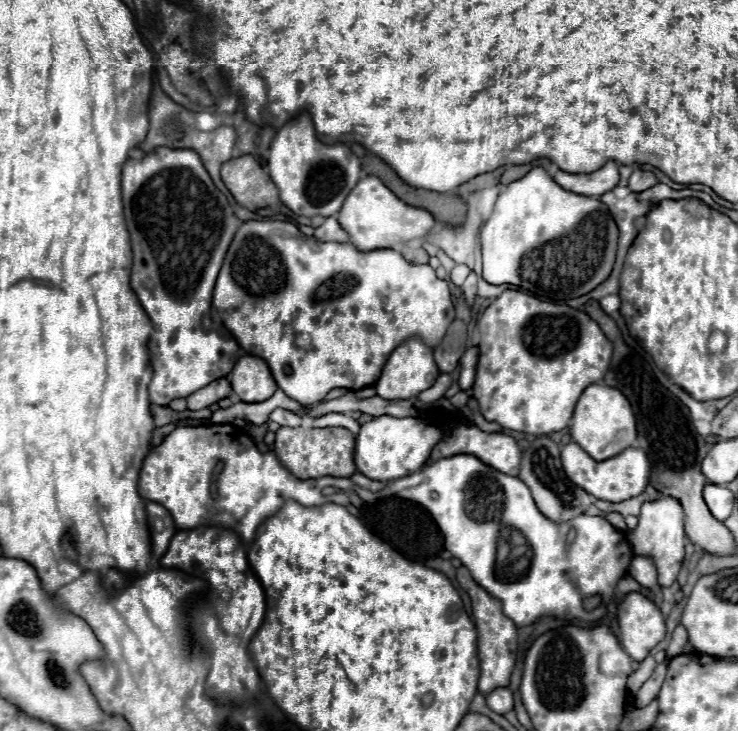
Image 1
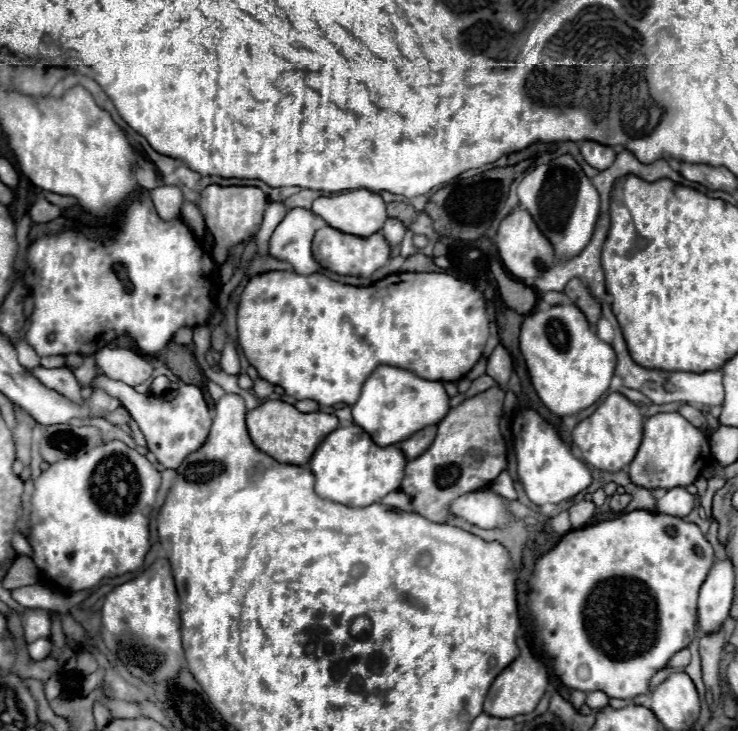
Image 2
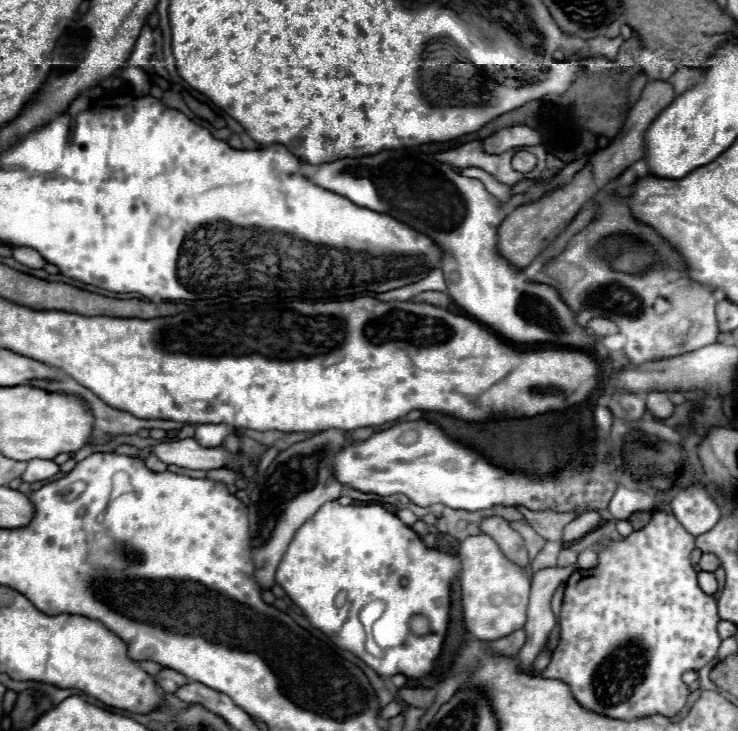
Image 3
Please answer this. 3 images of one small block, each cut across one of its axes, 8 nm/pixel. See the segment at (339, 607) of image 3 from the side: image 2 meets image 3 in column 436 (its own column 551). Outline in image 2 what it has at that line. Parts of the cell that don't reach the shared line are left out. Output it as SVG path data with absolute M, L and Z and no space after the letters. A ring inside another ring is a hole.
M632 510L620 518L614 520L606 520L602 524L596 526L588 526L582 530L574 530L568 532L564 536L564 540L560 540L556 544L556 548L552 548L548 554L544 554L534 568L532 580L530 580L530 596L528 596L528 618L532 622L528 622L528 628L534 634L534 644L538 652L544 652L552 658L554 670L560 676L560 680L574 690L584 690L584 692L594 692L594 690L602 690L606 692L610 698L636 698L642 694L650 694L652 686L650 680L652 676L666 668L666 664L670 662L670 658L684 650L696 634L696 602L698 602L698 590L702 586L702 582L706 580L710 568L714 564L714 550L710 546L710 542L704 538L704 534L700 532L700 528L696 524L688 524L682 522L680 518L674 516L656 516L650 514L646 510Z

